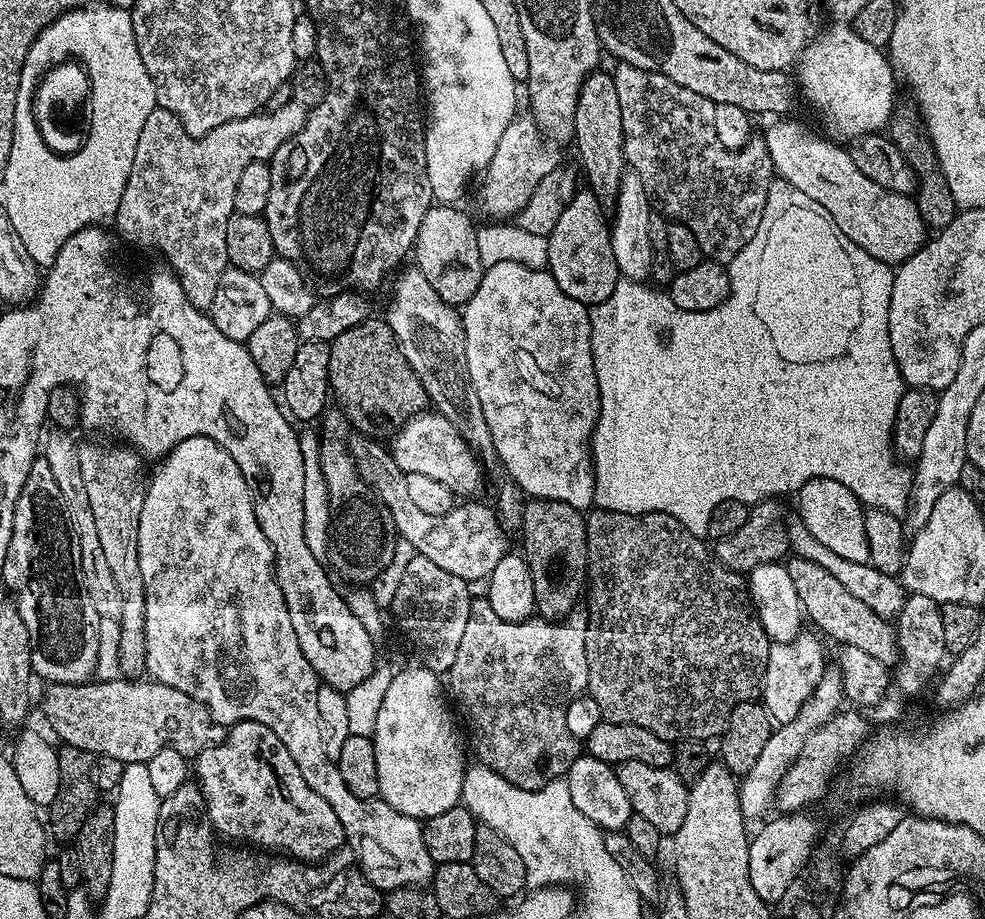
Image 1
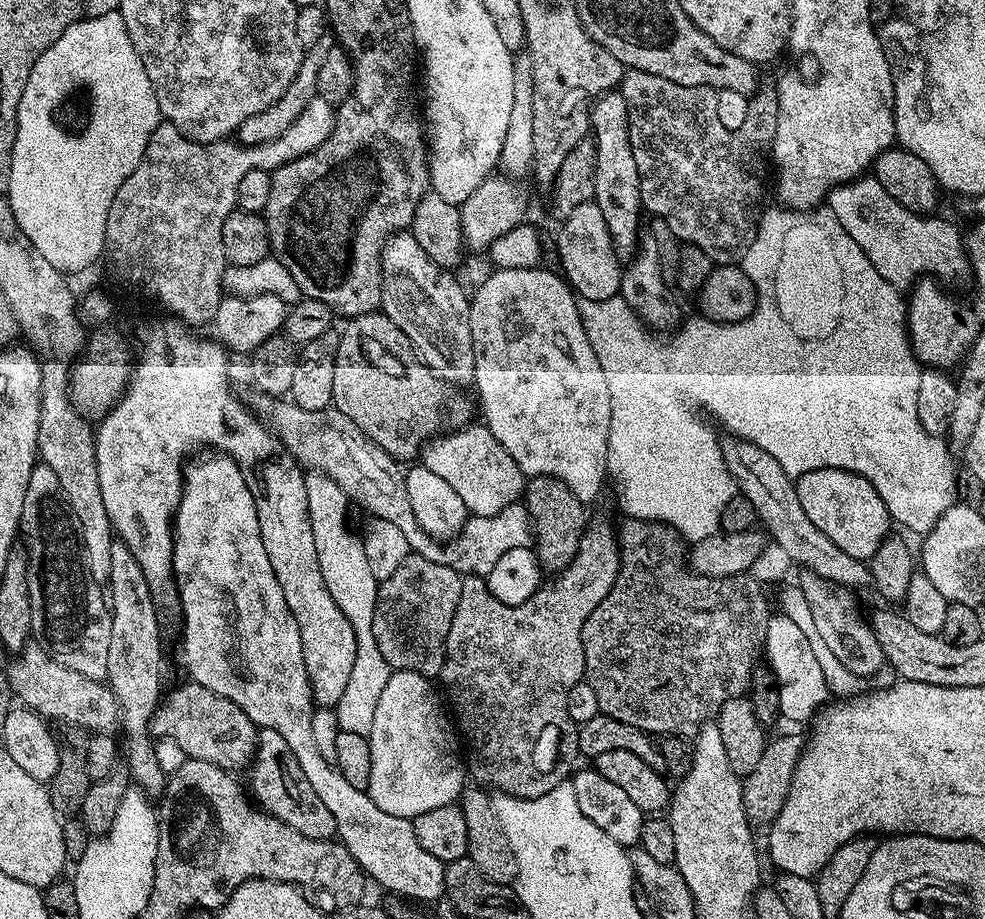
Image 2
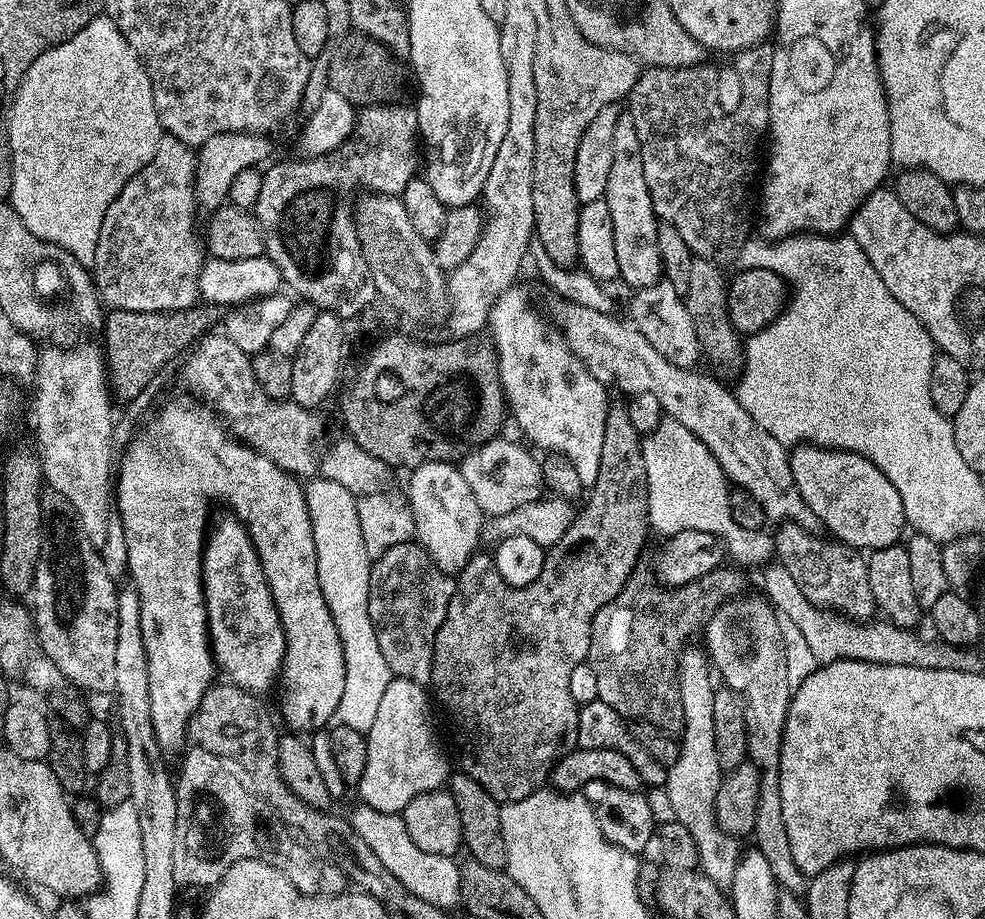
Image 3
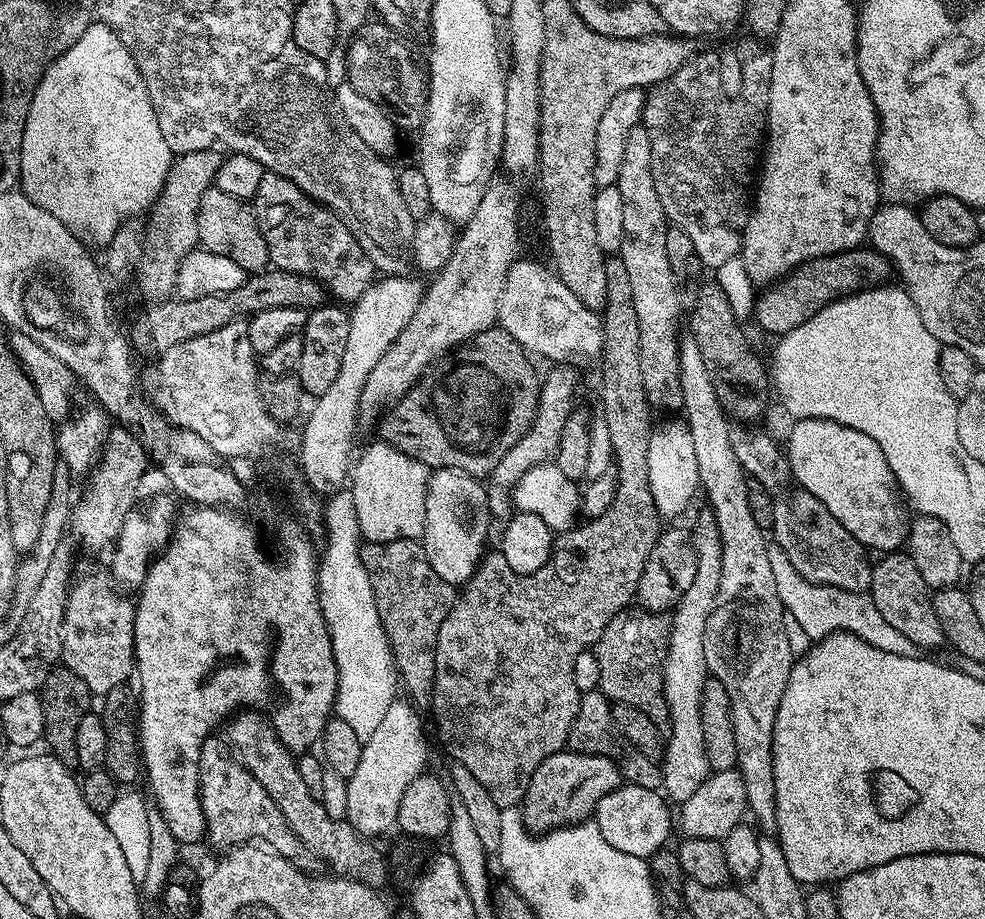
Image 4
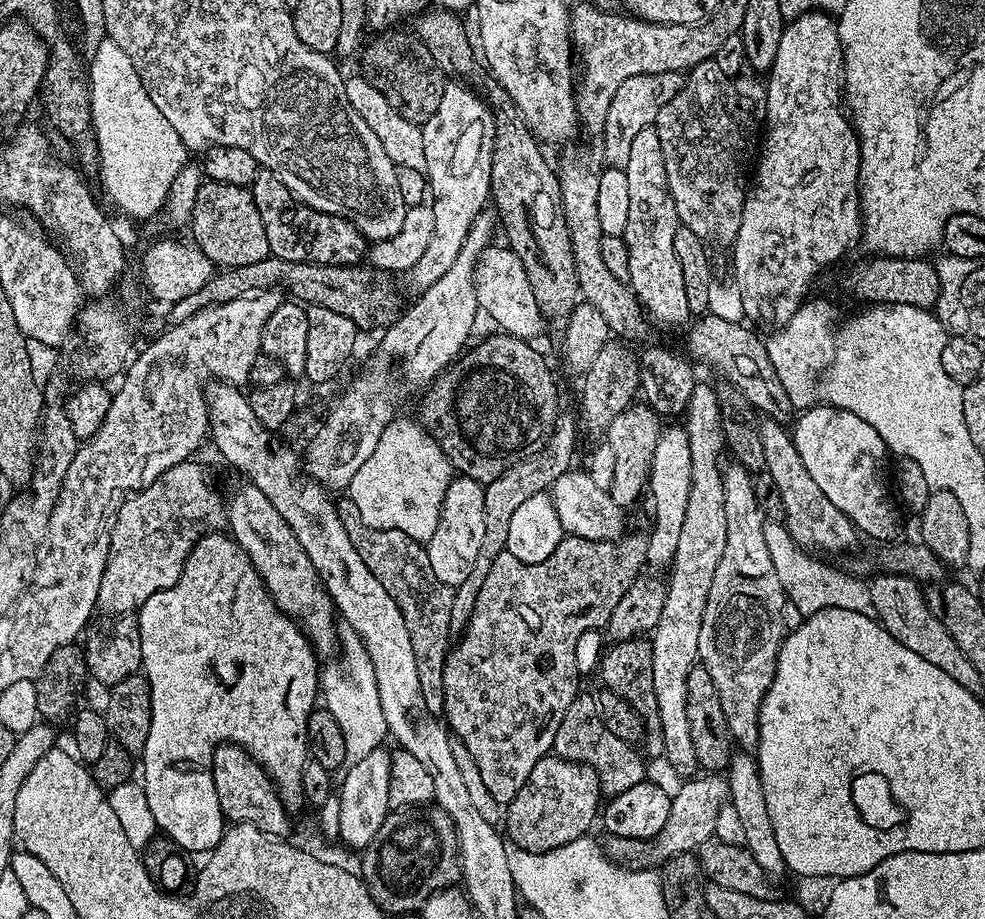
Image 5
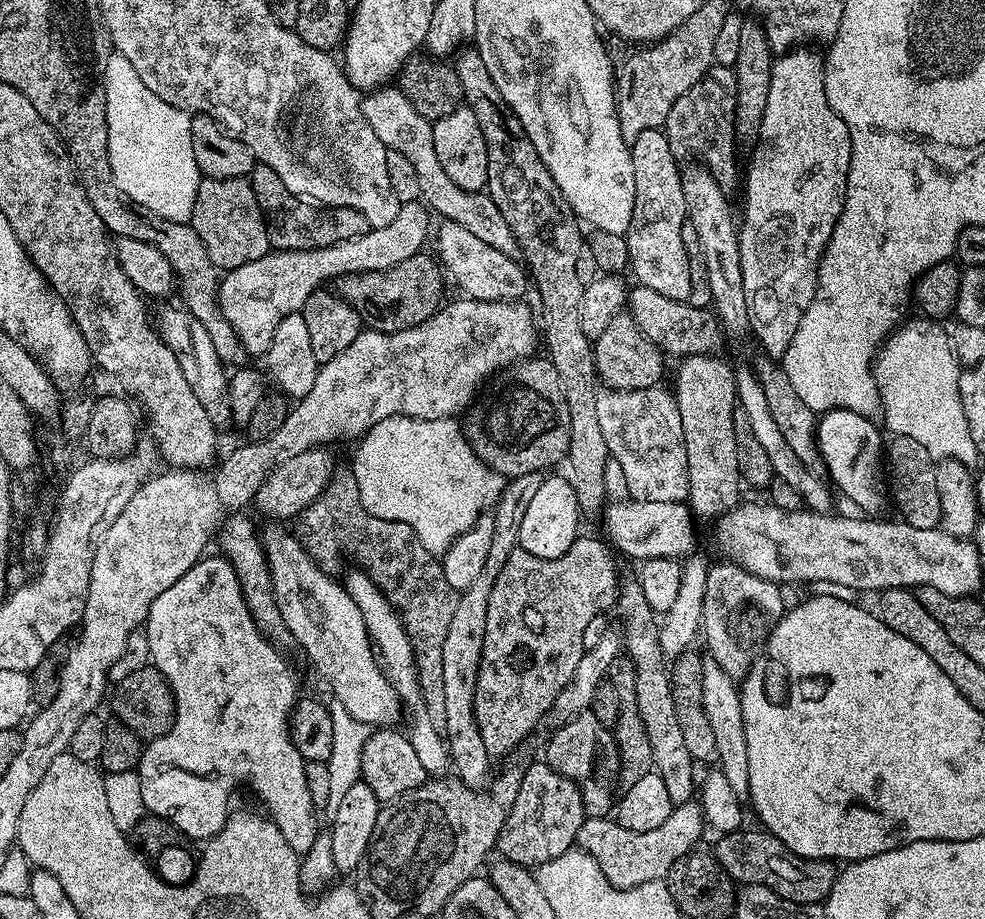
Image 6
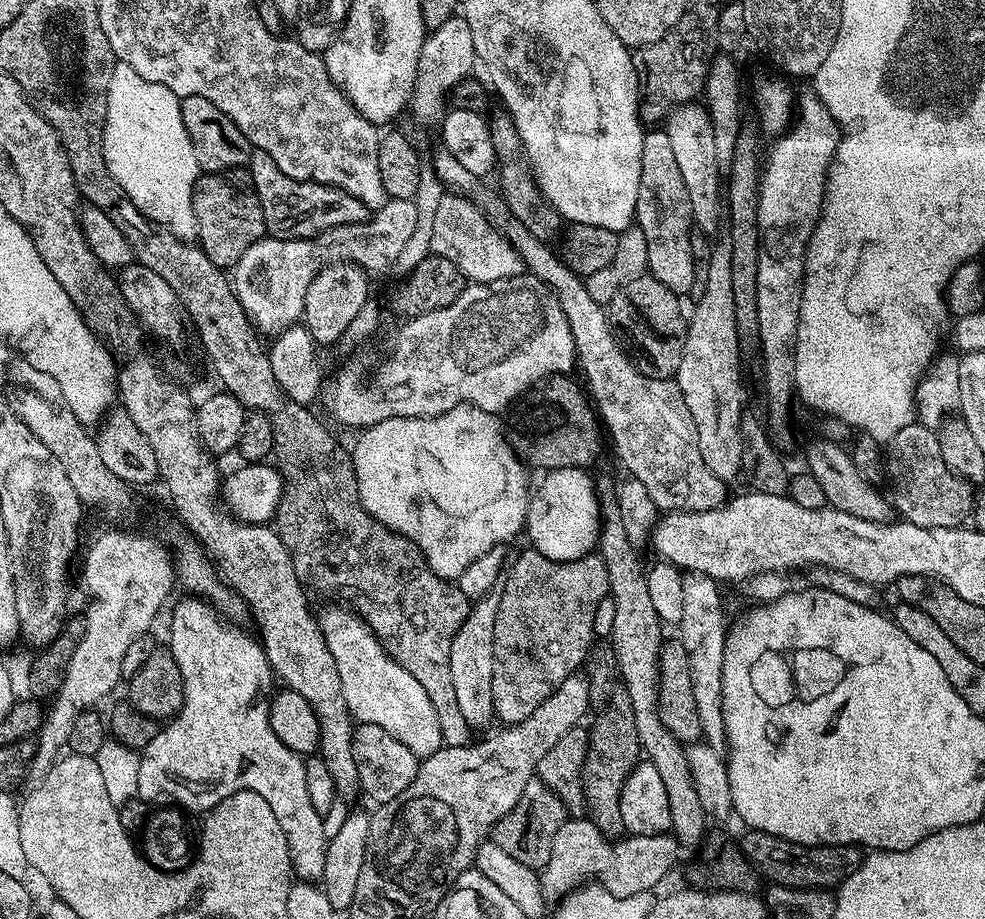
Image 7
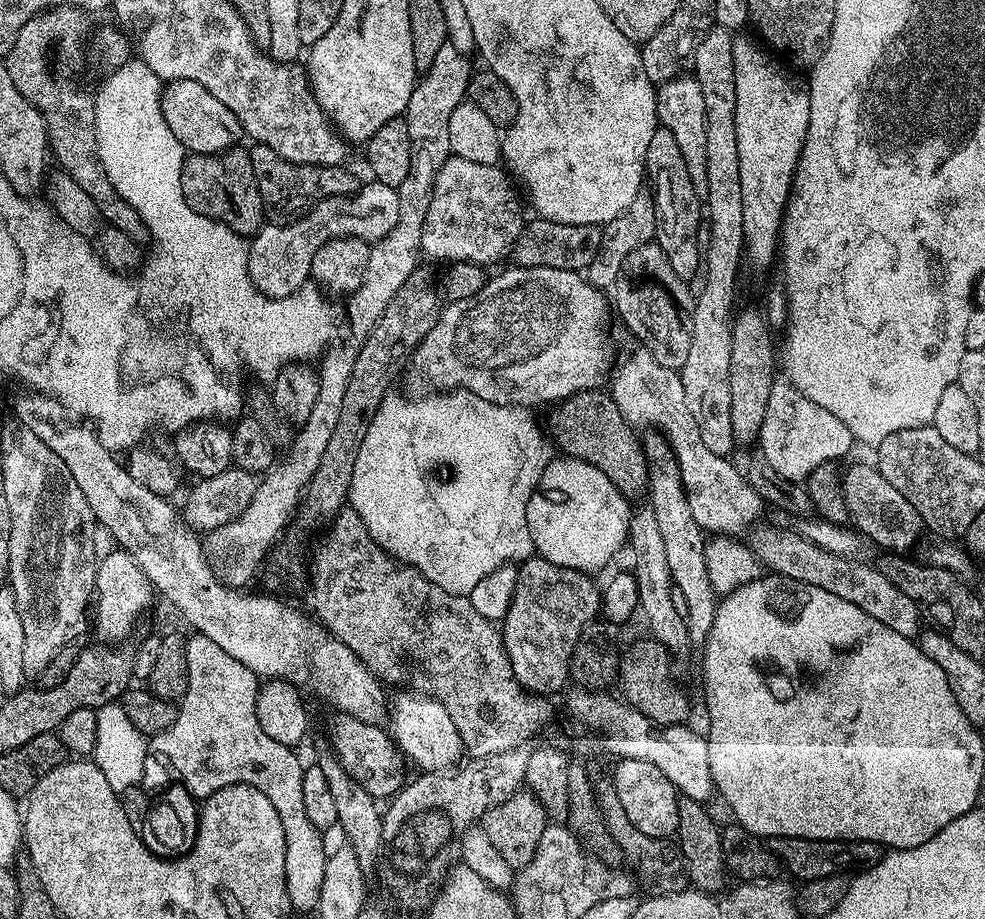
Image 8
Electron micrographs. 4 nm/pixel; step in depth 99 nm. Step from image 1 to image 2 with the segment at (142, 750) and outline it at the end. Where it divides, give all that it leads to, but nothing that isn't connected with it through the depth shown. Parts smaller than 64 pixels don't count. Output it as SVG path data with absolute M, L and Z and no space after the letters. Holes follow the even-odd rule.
M29 642L20 652L7 661L8 684L12 695L23 707L36 712L49 722L57 720L72 728L81 728L84 734L111 733L120 719L120 708L111 688L102 680L91 680L86 674L70 671L54 662L39 643ZM184 682L169 696L167 693L152 717L152 732L157 737L174 738L190 760L210 762L225 770L247 769L256 755L256 723L230 698L222 698L201 684Z

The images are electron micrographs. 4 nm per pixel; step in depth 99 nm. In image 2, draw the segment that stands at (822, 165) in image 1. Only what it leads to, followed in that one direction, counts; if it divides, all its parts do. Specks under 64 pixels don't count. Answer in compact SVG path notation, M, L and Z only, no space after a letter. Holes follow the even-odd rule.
M865 174L851 184L839 184L828 193L826 207L838 222L842 222L842 230L862 246L862 254L870 258L874 270L896 288L907 289L921 274L941 278L969 271L962 232L960 236L959 230L950 221L939 220L939 215L906 210L902 202L894 202L894 198L886 194L875 175Z

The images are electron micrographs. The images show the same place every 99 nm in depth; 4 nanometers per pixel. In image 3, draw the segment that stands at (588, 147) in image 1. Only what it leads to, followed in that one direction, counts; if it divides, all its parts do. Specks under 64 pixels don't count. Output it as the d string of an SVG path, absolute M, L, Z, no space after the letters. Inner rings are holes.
M622 114L618 126L614 126L614 158L611 159L610 176L606 181L604 199L610 210L610 220L614 222L614 251L618 257L619 279L629 284L629 289L645 288L661 283L664 267L658 254L658 226L661 221L650 202L650 190L646 190L646 174L642 170L642 146L638 146L638 130L634 130L634 118Z

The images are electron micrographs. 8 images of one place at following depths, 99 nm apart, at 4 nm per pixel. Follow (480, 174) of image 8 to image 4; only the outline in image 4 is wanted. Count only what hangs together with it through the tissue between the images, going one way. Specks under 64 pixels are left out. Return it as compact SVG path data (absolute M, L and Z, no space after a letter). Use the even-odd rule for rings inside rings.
M516 259L506 274L506 282L502 286L496 311L499 327L505 328L524 347L525 352L533 357L545 356L546 359L552 360L548 362L592 360L595 356L597 359L604 350L604 321L601 313L578 302L578 298L574 298L574 294L566 290L566 286L551 267L543 268L536 260L524 259Z

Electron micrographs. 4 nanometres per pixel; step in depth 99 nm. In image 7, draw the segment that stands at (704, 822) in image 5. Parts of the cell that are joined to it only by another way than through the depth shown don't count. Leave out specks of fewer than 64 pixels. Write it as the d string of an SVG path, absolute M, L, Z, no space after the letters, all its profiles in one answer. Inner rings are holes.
M568 818L554 836L550 862L540 872L540 885L548 902L559 902L577 888L595 882L615 896L651 893L668 876L676 864L678 845L671 834L662 836L634 836L624 834L613 842L603 836L587 818Z

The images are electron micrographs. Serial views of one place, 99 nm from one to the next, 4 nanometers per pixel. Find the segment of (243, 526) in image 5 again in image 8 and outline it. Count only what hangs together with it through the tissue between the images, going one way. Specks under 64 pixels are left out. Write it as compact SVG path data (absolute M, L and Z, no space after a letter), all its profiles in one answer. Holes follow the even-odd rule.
M400 690L396 697L390 700L390 720L392 716L392 728L390 736L398 745L401 753L409 761L417 764L417 769L426 772L438 772L451 769L461 763L466 749L462 738L458 734L458 728L446 714L442 702L434 702L434 698L423 696L420 692Z

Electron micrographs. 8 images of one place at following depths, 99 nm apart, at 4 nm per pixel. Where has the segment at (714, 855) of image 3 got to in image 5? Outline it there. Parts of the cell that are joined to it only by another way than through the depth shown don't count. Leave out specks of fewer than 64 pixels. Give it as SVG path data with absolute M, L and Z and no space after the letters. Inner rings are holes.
M697 383L690 394L686 413L686 429L690 442L690 494L679 535L677 553L666 576L668 593L662 618L650 633L654 654L654 698L658 698L658 718L662 722L663 759L680 775L688 778L697 771L694 742L690 738L690 718L686 716L686 678L698 664L698 633L702 631L702 614L706 614L706 597L714 570L726 550L726 506L722 486L720 448L725 447L720 421L720 400L710 383Z

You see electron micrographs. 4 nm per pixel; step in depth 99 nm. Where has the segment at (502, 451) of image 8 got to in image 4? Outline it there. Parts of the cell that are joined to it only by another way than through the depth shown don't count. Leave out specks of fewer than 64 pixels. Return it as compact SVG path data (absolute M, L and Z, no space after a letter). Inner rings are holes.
M383 442L375 443L361 454L360 461L358 456L350 472L350 491L361 537L370 544L385 544L389 539L419 541L424 535L426 486L430 470L399 448Z

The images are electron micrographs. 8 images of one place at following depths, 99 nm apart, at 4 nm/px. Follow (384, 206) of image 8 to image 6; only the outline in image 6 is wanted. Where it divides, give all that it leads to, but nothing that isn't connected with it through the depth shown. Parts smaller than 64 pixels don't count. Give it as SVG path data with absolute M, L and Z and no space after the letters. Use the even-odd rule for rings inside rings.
M420 200L401 204L398 218L394 218L390 226L369 228L366 234L358 238L350 238L346 242L318 250L270 250L262 258L246 262L246 266L225 271L220 281L220 309L230 326L234 326L245 353L249 357L263 357L270 350L278 322L290 314L300 312L313 292L327 285L324 284L327 280L332 282L355 272L384 272L390 266L398 266L398 262L406 262L406 258L421 251L425 247L424 239L430 236L428 212L422 205Z

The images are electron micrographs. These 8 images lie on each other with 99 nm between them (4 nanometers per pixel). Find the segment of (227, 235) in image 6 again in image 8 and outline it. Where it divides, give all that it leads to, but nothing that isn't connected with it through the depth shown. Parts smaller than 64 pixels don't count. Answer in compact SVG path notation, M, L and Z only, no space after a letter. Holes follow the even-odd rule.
M237 146L228 148L225 152L210 154L209 156L185 155L182 166L182 194L185 202L198 215L204 216L207 220L218 220L238 235L251 238L264 227L266 213L262 194L258 194L258 186L254 178L254 166L250 162L248 152L243 147Z

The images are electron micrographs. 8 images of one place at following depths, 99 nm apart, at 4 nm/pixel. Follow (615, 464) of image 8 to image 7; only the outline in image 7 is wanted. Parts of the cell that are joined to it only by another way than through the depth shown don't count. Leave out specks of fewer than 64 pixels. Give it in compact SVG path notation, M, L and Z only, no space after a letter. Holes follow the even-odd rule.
M567 375L553 376L533 387L532 391L527 393L511 409L512 417L506 420L506 435L508 444L512 451L520 457L521 461L529 469L544 468L551 470L554 468L583 468L587 469L588 464L596 460L596 455L600 452L600 434L602 436L602 424L598 419L597 409L593 402L586 395L585 389L575 384L574 381L568 380Z

